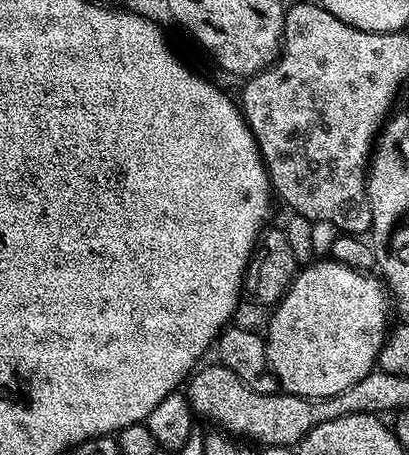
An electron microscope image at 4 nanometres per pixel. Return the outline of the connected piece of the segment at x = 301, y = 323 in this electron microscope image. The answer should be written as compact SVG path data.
M318 259L315 265L310 265L301 270L291 283L290 288L278 301L274 314L270 317L270 326L264 329L266 338L266 354L268 355L268 363L270 369L276 375L279 386L285 392L296 395L297 397L335 397L340 391L344 391L348 387L352 387L352 383L356 383L360 379L364 379L364 375L375 372L378 353L382 350L382 345L386 342L386 334L388 332L388 324L386 325L386 301L388 305L388 290L377 276L371 275L369 272L361 269L353 269L352 267L344 267L344 263L336 263L333 259Z

